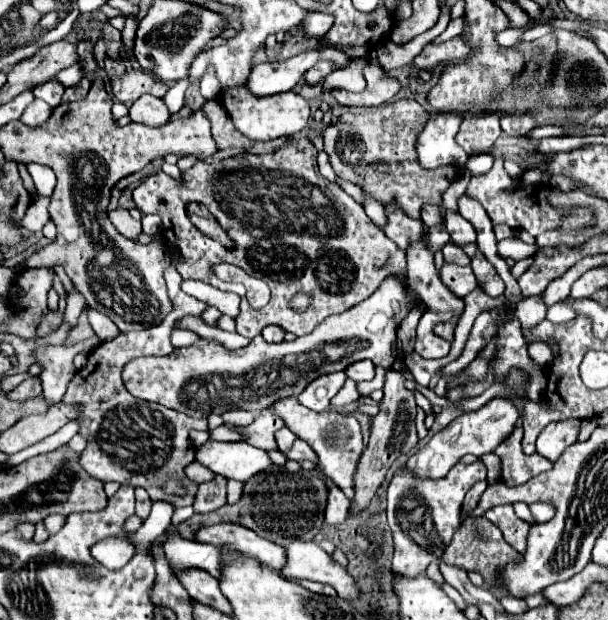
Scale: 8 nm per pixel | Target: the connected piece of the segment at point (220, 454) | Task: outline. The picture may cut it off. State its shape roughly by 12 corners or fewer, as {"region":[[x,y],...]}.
{"region":[[208,439],[196,461],[214,473],[248,481],[274,465],[246,441]]}

